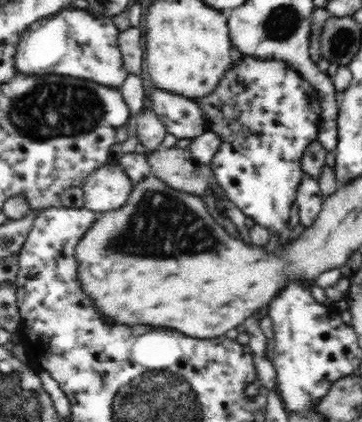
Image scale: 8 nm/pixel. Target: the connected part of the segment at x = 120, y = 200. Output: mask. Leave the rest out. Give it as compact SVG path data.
M120 164L100 166L81 183L84 207L96 213L119 210L127 204L134 185Z

